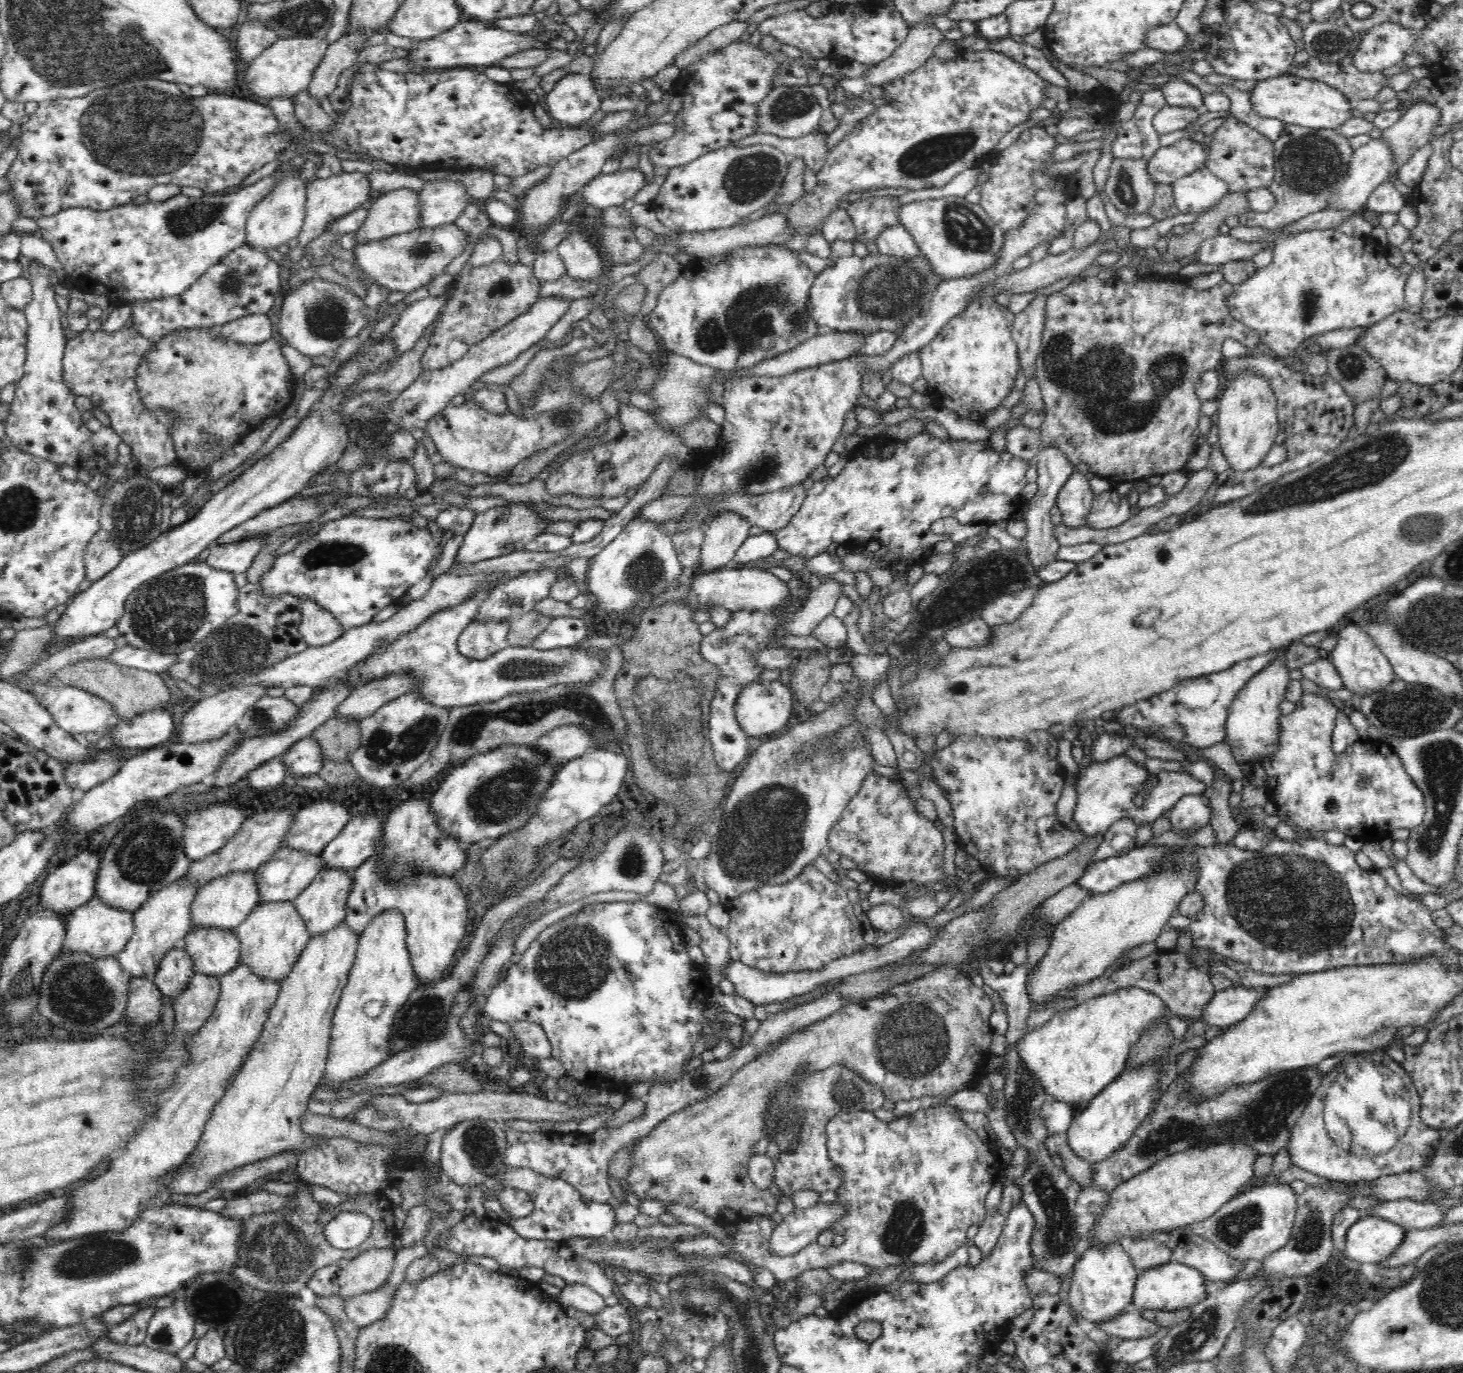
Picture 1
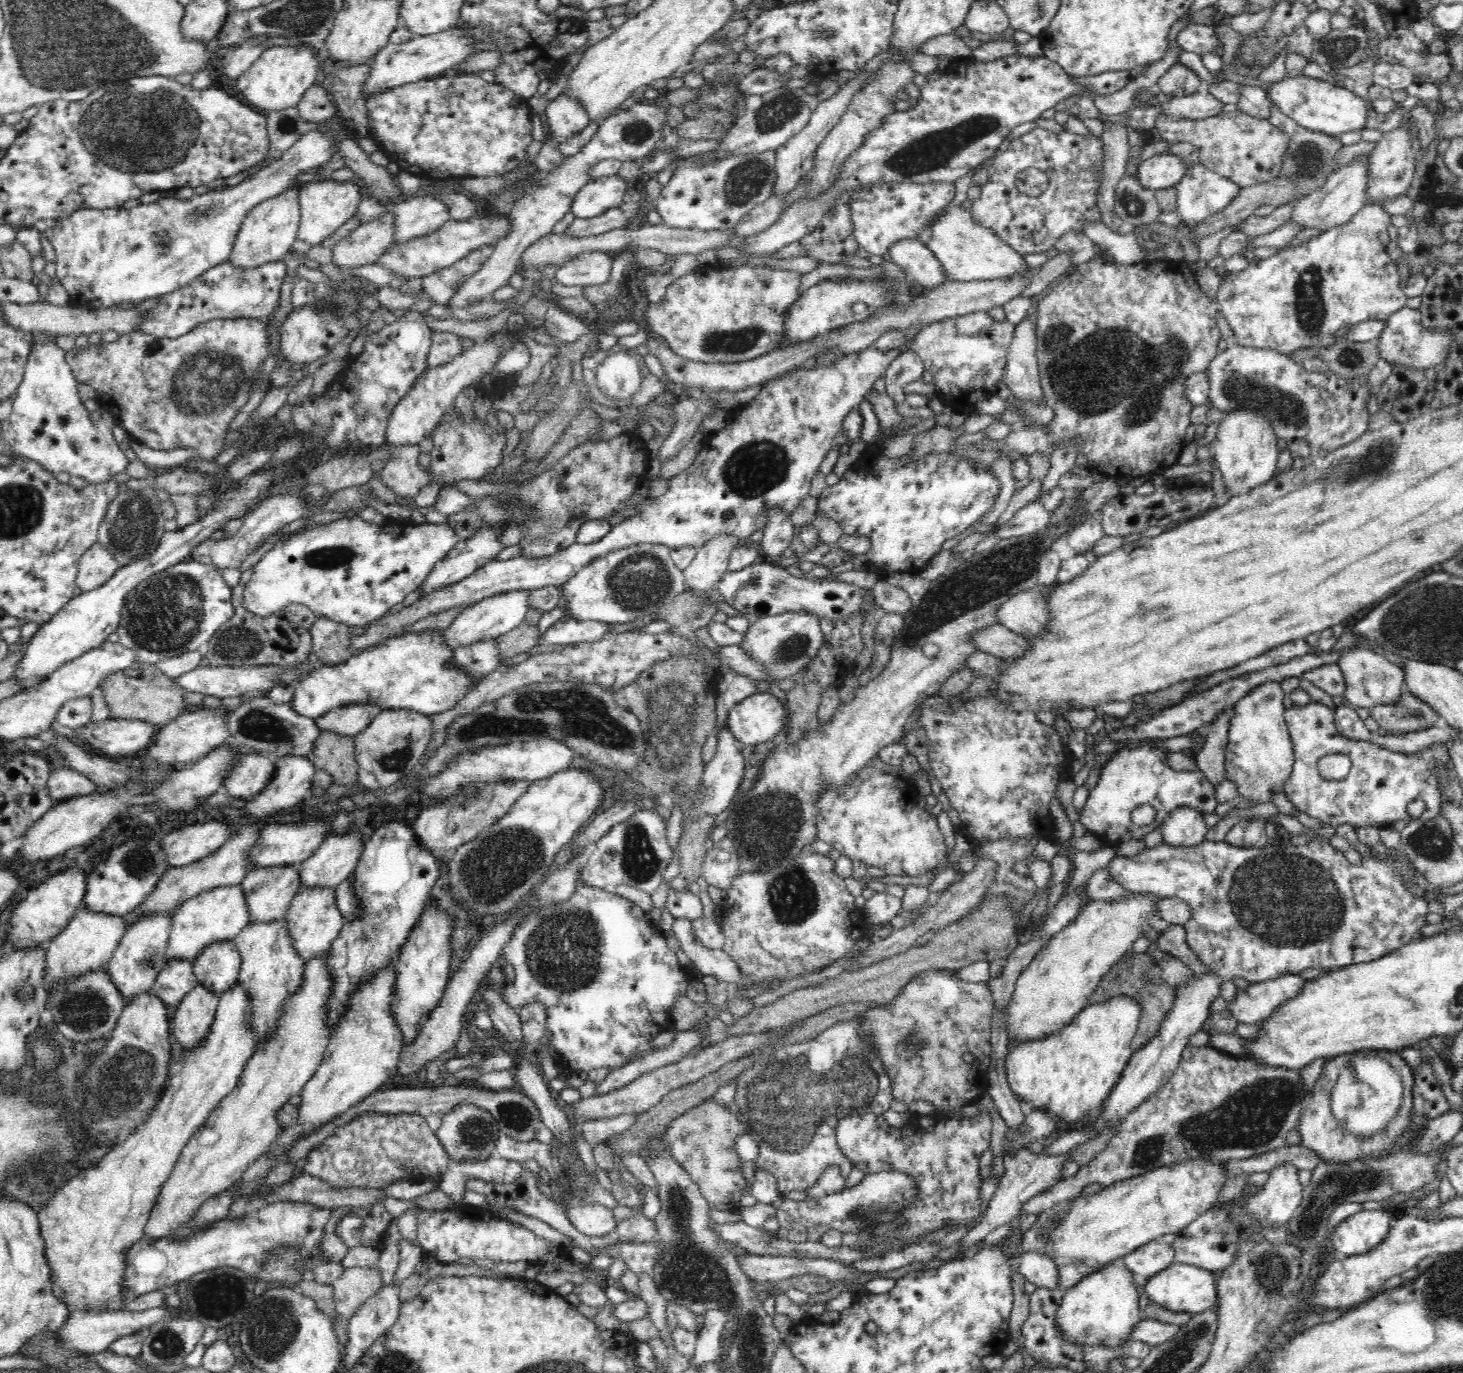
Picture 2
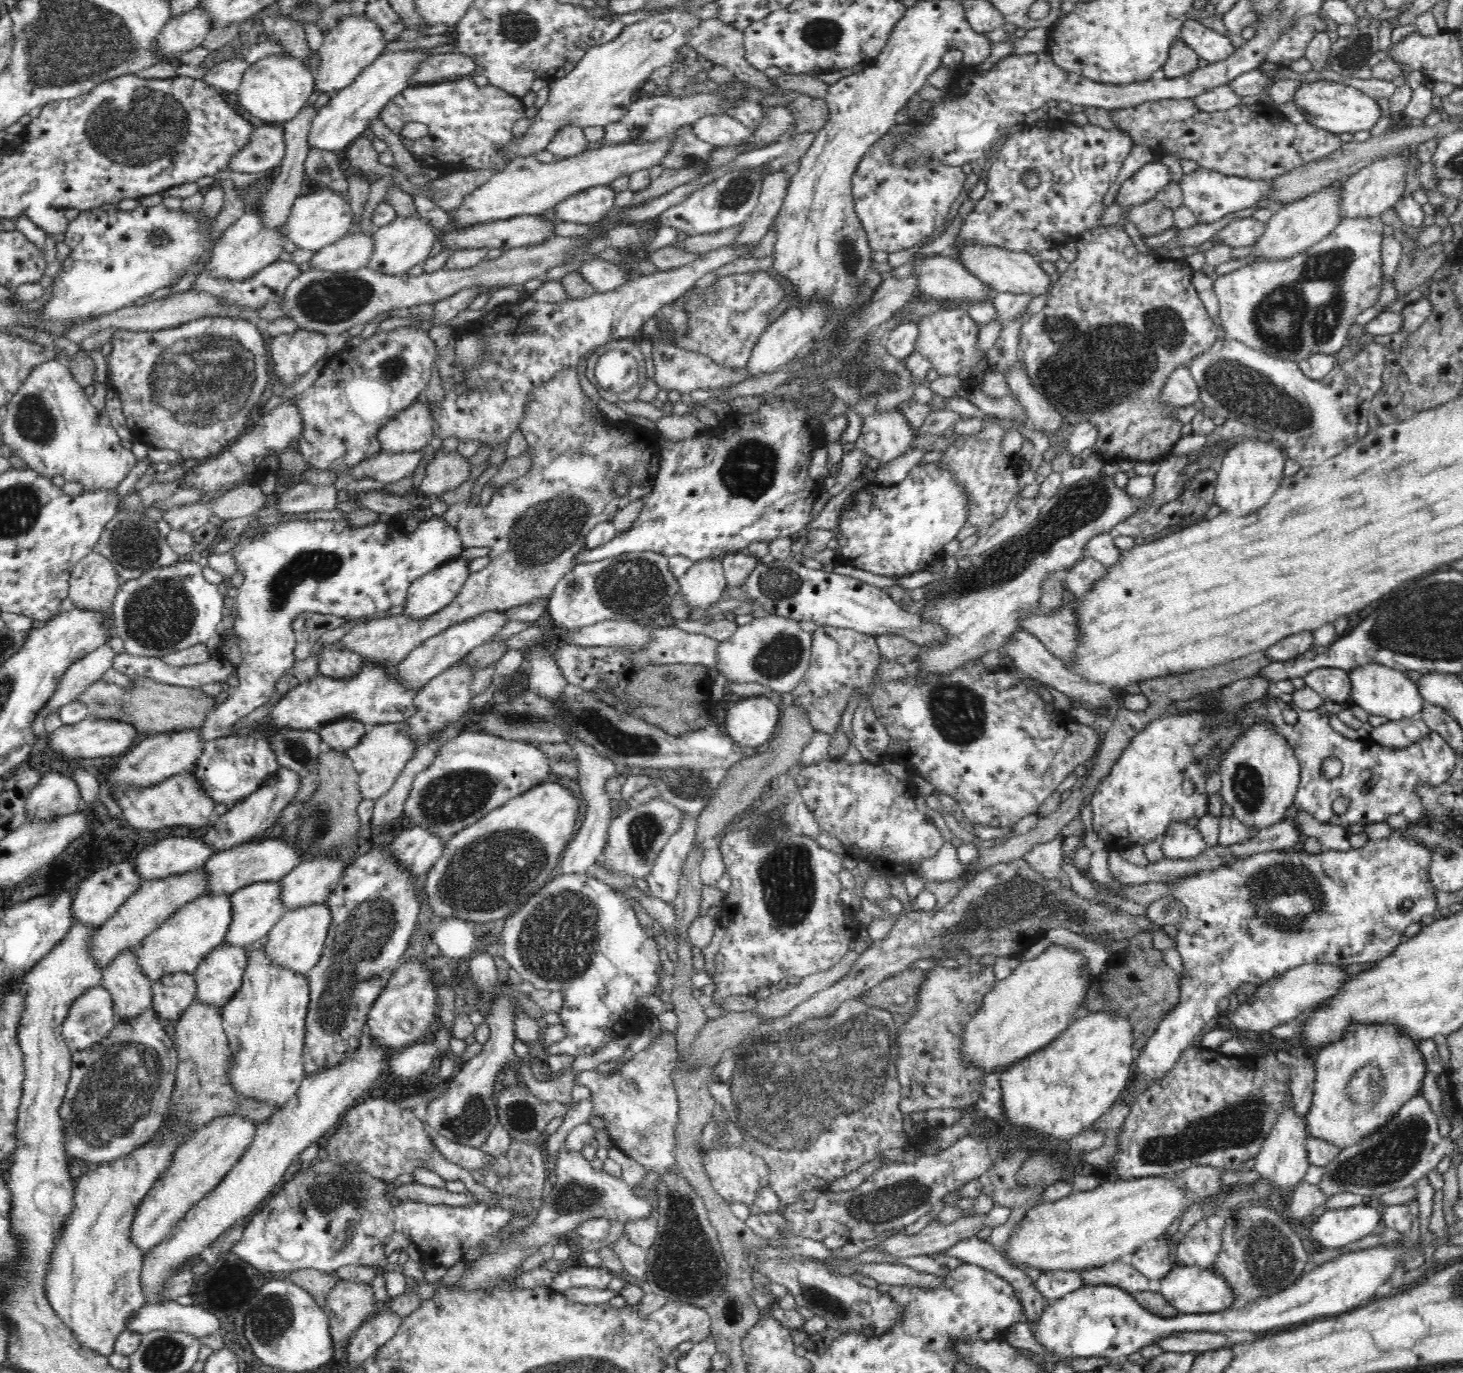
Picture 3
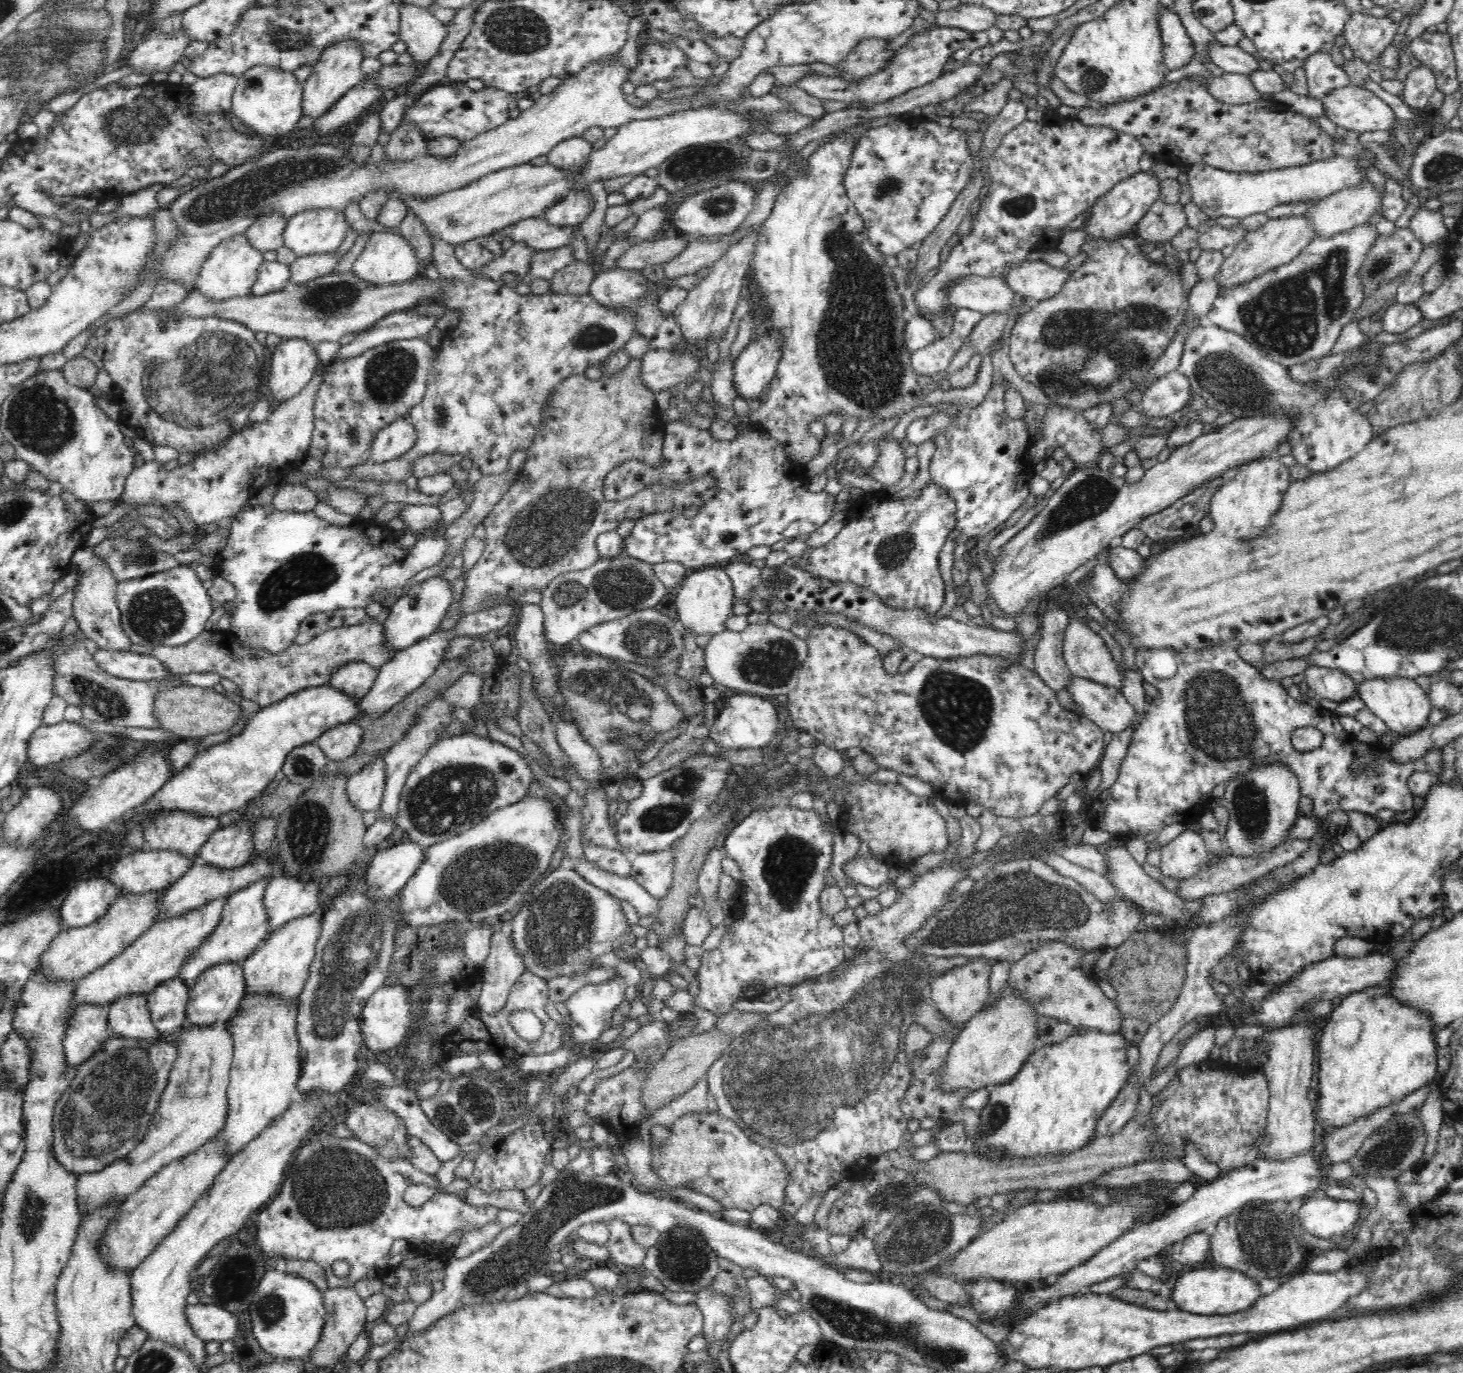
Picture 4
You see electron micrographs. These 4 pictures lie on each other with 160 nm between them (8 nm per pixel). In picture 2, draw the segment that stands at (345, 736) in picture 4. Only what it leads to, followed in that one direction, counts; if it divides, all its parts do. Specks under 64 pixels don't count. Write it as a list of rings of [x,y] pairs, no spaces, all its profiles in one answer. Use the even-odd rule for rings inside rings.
[[[350,703],[329,710],[315,721],[322,731],[353,737],[362,732],[380,711],[376,703]]]

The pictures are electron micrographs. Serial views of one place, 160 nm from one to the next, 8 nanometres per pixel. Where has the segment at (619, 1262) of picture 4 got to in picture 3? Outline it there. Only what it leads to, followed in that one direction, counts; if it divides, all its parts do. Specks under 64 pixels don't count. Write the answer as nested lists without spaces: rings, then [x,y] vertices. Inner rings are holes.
[[[623,1230],[623,1235],[611,1244],[611,1248],[624,1265],[625,1276],[635,1283],[644,1285],[647,1272],[647,1250],[632,1244],[625,1230]]]

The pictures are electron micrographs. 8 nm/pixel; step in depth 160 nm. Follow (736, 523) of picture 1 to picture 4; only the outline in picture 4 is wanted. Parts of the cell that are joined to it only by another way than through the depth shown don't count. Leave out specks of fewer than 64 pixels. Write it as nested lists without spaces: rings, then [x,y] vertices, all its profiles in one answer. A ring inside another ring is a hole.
[[[720,566],[703,567],[687,576],[674,599],[680,625],[698,635],[717,635],[726,630],[725,622],[733,614],[735,592],[727,572]]]

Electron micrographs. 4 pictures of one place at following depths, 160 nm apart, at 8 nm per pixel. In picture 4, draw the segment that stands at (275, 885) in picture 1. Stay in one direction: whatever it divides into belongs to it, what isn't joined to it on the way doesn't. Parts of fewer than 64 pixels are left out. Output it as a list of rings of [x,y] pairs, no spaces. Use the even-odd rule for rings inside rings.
[[[267,879],[254,882],[254,884],[250,884],[242,890],[232,893],[227,898],[222,918],[220,918],[218,926],[214,928],[214,933],[200,949],[193,953],[193,956],[187,960],[178,977],[176,977],[182,978],[186,987],[194,988],[197,979],[202,976],[202,972],[206,972],[206,970],[210,970],[210,968],[214,968],[218,964],[242,965],[269,937],[268,913],[266,913],[266,907],[264,907],[264,892],[267,884]]]

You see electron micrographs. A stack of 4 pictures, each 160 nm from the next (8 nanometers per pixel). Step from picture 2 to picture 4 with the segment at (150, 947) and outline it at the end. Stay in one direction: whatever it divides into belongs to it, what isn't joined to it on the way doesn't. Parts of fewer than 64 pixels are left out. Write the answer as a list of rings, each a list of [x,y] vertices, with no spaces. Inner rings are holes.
[[[144,993],[121,996],[119,1001],[110,1004],[108,1026],[113,1036],[122,1039],[151,1043],[163,1037],[151,1020]]]

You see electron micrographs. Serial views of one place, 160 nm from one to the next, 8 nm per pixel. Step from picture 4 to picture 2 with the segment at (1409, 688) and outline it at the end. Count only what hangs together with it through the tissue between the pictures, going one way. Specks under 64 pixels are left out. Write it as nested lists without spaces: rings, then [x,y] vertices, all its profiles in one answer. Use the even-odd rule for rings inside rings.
[[[1364,645],[1345,648],[1340,653],[1337,663],[1346,681],[1344,703],[1356,709],[1369,709],[1377,704],[1396,704],[1400,700],[1406,690],[1404,669]]]

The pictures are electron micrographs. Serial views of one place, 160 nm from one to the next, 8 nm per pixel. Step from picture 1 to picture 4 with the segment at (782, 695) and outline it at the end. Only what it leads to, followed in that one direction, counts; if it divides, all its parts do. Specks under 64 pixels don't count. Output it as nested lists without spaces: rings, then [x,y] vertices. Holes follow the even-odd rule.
[[[730,693],[726,695],[725,704],[718,709],[709,736],[724,749],[767,749],[766,744],[776,736],[776,732],[778,732],[778,718],[776,706],[771,698],[748,693]]]

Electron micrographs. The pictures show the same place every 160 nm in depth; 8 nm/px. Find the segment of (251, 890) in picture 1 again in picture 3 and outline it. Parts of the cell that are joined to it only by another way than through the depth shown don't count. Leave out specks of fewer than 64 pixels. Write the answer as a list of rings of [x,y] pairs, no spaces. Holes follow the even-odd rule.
[[[224,893],[206,894],[191,900],[179,908],[154,929],[138,946],[138,963],[151,982],[162,976],[178,973],[193,975],[202,960],[224,944],[232,924],[232,903],[230,895]]]

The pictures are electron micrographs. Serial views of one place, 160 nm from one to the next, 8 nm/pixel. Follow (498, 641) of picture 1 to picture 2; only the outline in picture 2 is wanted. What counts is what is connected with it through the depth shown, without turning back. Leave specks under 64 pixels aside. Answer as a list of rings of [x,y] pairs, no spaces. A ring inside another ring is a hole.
[[[496,639],[473,642],[469,645],[458,645],[454,650],[454,666],[464,669],[472,679],[474,686],[482,676],[488,675],[499,668],[502,658],[498,656]]]

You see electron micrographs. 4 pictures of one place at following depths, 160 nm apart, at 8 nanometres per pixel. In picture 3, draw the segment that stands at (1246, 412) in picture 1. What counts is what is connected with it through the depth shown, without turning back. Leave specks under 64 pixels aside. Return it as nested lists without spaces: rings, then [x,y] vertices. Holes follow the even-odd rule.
[[[1248,437],[1241,442],[1234,441],[1227,446],[1217,464],[1217,486],[1215,487],[1215,504],[1222,512],[1228,512],[1234,518],[1250,516],[1251,512],[1259,511],[1268,504],[1282,484],[1284,468],[1287,460],[1285,453],[1273,441],[1266,441],[1257,437]]]

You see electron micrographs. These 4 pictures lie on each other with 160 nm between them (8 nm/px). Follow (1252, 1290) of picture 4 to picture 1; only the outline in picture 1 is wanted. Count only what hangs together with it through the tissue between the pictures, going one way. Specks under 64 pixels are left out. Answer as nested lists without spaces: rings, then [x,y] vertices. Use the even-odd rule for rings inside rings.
[[[1168,1262],[1146,1269],[1137,1276],[1131,1308],[1155,1312],[1190,1309],[1207,1298],[1209,1288],[1205,1286],[1205,1281],[1199,1270],[1180,1263]]]

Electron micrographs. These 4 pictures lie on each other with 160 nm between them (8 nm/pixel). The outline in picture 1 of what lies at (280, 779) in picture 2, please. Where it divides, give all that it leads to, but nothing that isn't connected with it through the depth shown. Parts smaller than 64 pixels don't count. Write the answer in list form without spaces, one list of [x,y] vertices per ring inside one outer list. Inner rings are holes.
[[[313,736],[298,740],[284,754],[284,765],[290,768],[288,777],[293,781],[296,776],[312,775],[319,772],[323,766],[324,755],[321,745]]]

